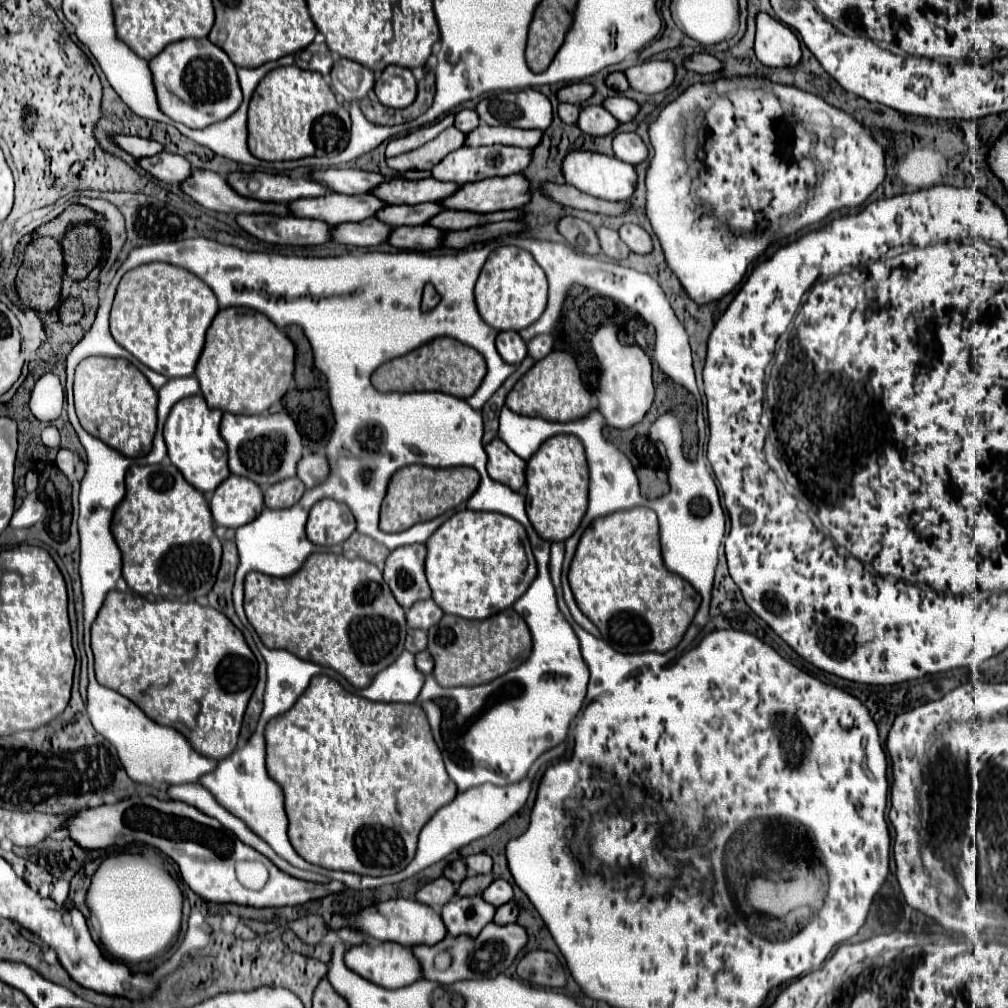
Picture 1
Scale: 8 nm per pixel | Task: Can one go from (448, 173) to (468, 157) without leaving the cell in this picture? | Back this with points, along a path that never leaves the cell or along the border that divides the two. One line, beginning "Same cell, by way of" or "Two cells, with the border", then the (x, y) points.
Same cell, by way of (457, 167)

